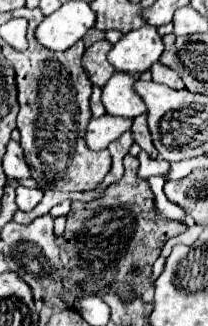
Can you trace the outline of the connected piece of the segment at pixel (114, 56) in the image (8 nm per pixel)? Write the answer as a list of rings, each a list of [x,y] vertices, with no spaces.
[[[142,25],[130,33],[124,33],[118,43],[108,53],[108,61],[116,71],[124,73],[144,73],[152,63],[160,59],[164,51],[162,37],[154,25]]]

